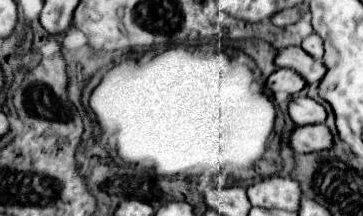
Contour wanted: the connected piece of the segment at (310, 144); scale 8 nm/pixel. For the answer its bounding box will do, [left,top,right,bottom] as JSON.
[291,125,333,153]

